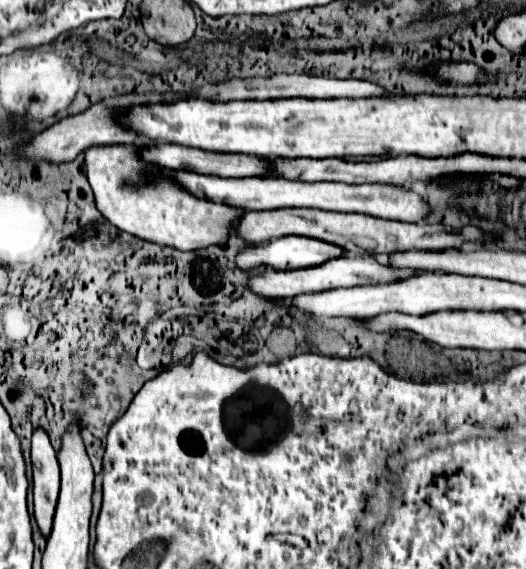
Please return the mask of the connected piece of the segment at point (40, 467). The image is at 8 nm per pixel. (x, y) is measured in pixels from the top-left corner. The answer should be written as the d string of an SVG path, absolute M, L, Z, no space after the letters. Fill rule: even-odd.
M38 428L32 436L32 470L34 470L34 518L44 538L52 532L52 518L60 490L60 468L48 434Z

